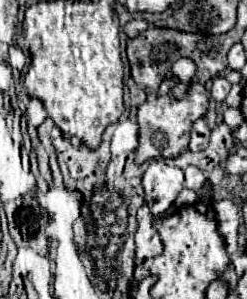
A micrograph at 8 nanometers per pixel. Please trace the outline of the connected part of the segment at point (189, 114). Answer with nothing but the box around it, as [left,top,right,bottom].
[136,81,208,165]

